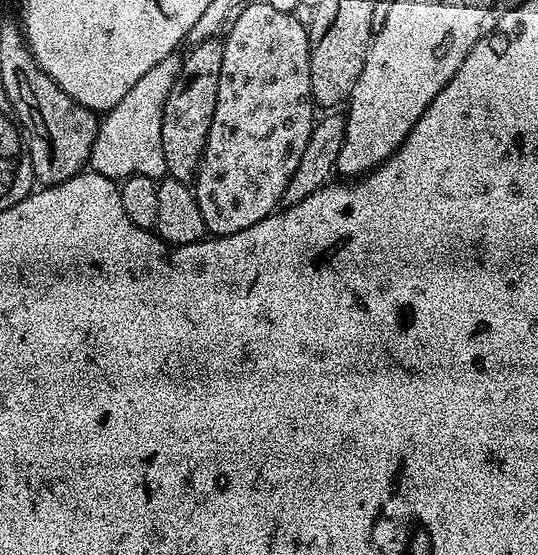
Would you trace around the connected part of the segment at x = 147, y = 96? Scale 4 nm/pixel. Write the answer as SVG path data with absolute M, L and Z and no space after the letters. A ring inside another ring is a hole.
M160 64L154 65L130 89L118 105L109 110L99 122L96 131L95 143L91 149L89 159L89 168L96 171L100 176L107 179L123 181L130 176L142 175L160 181L167 176L165 155L163 153L162 143L162 117L166 99L169 97L169 91L160 91Z

